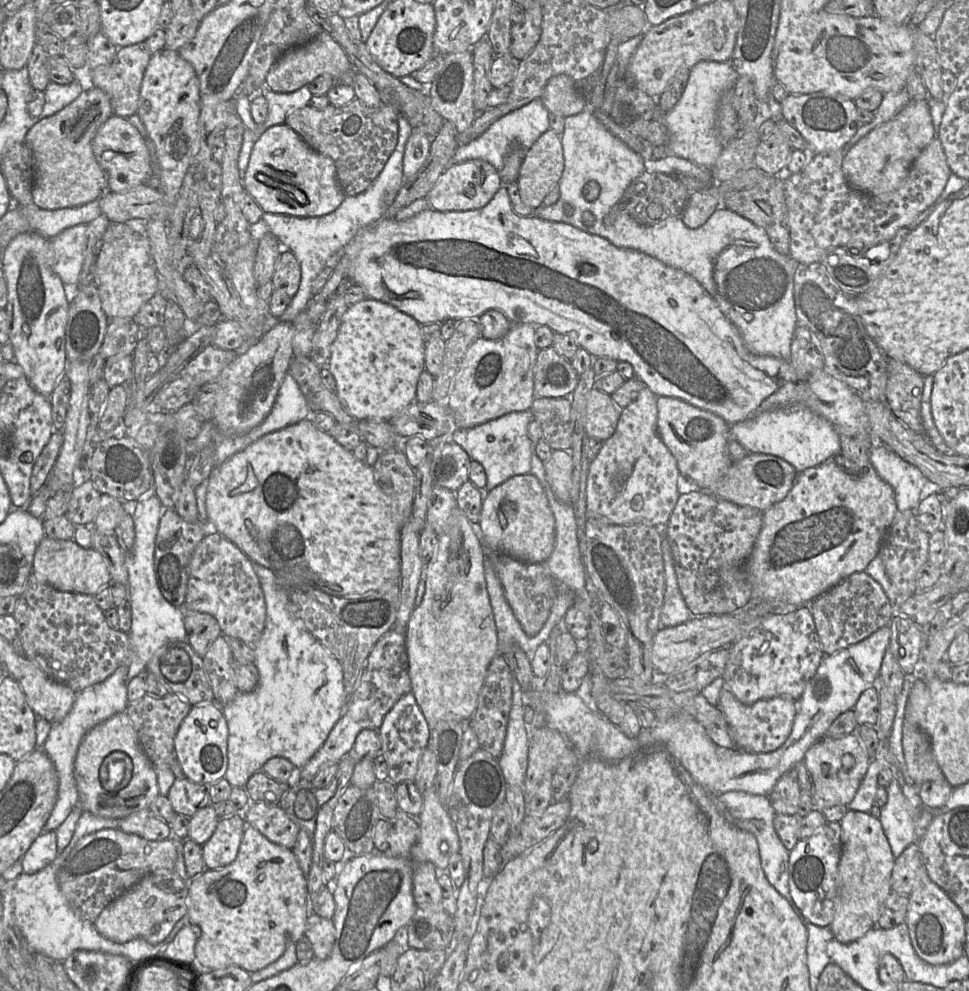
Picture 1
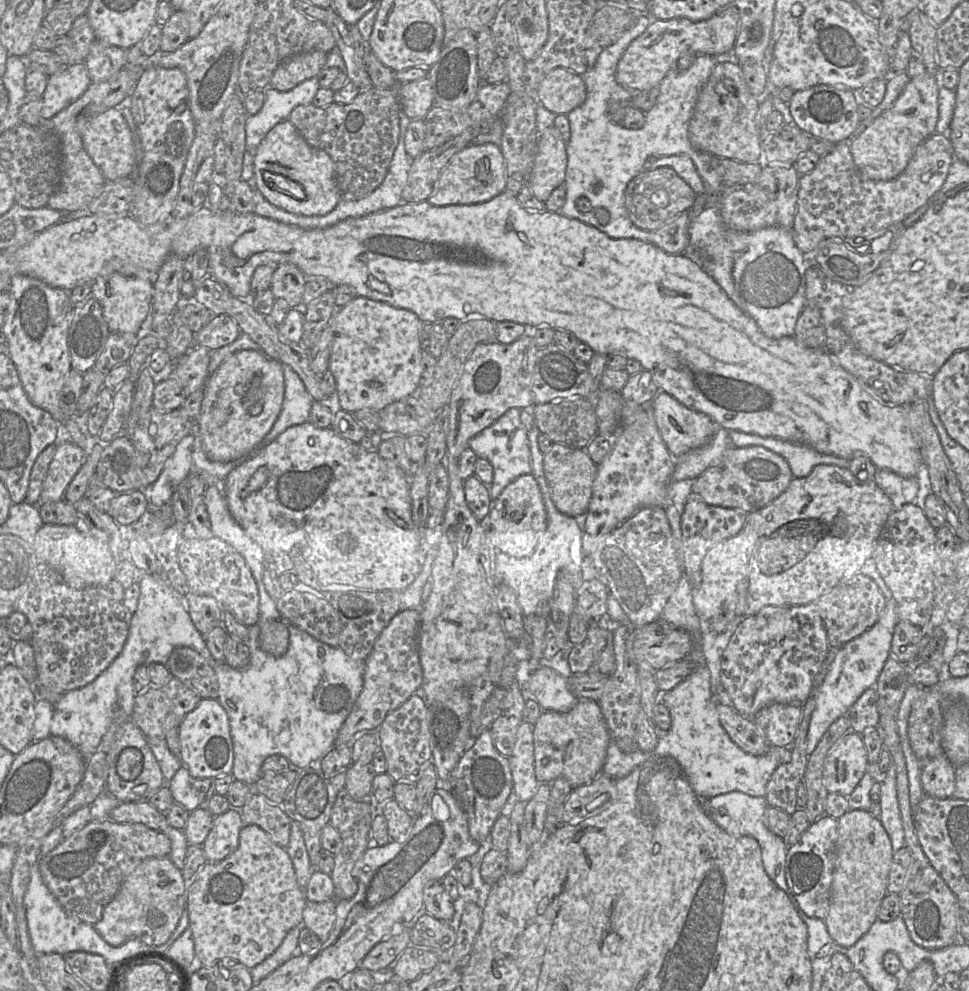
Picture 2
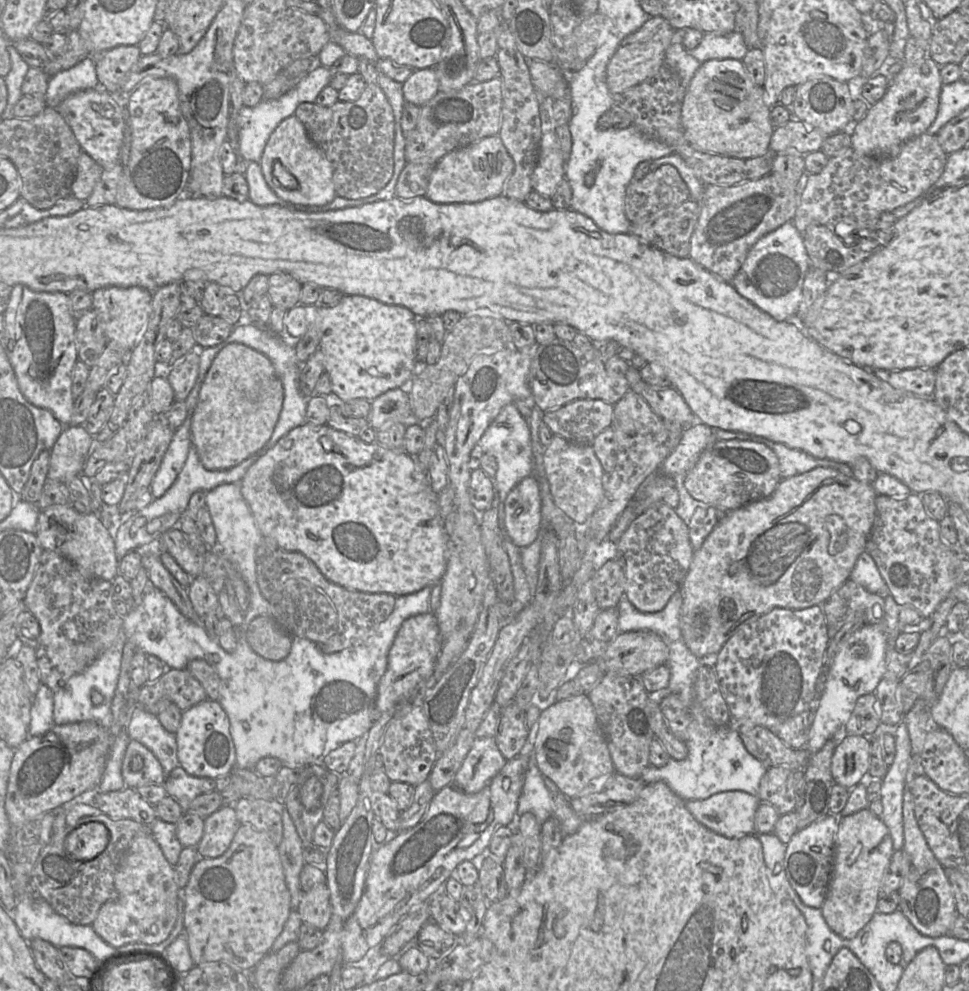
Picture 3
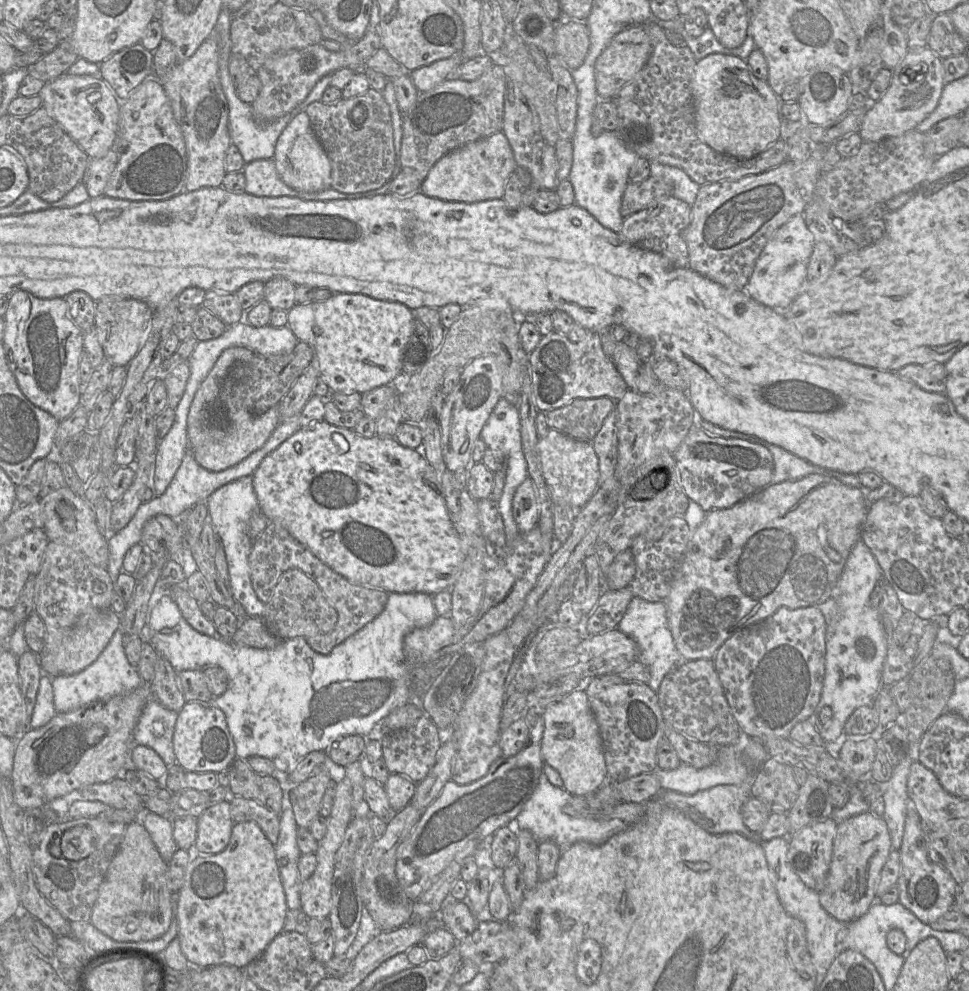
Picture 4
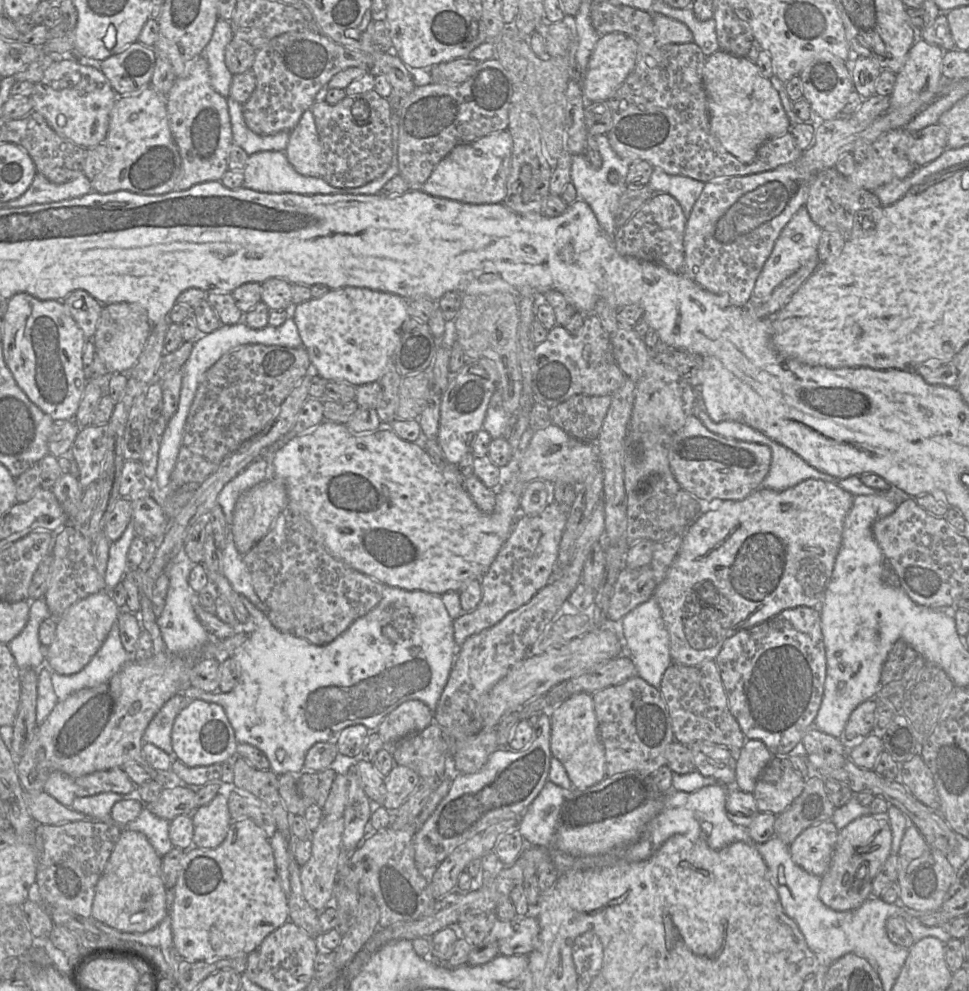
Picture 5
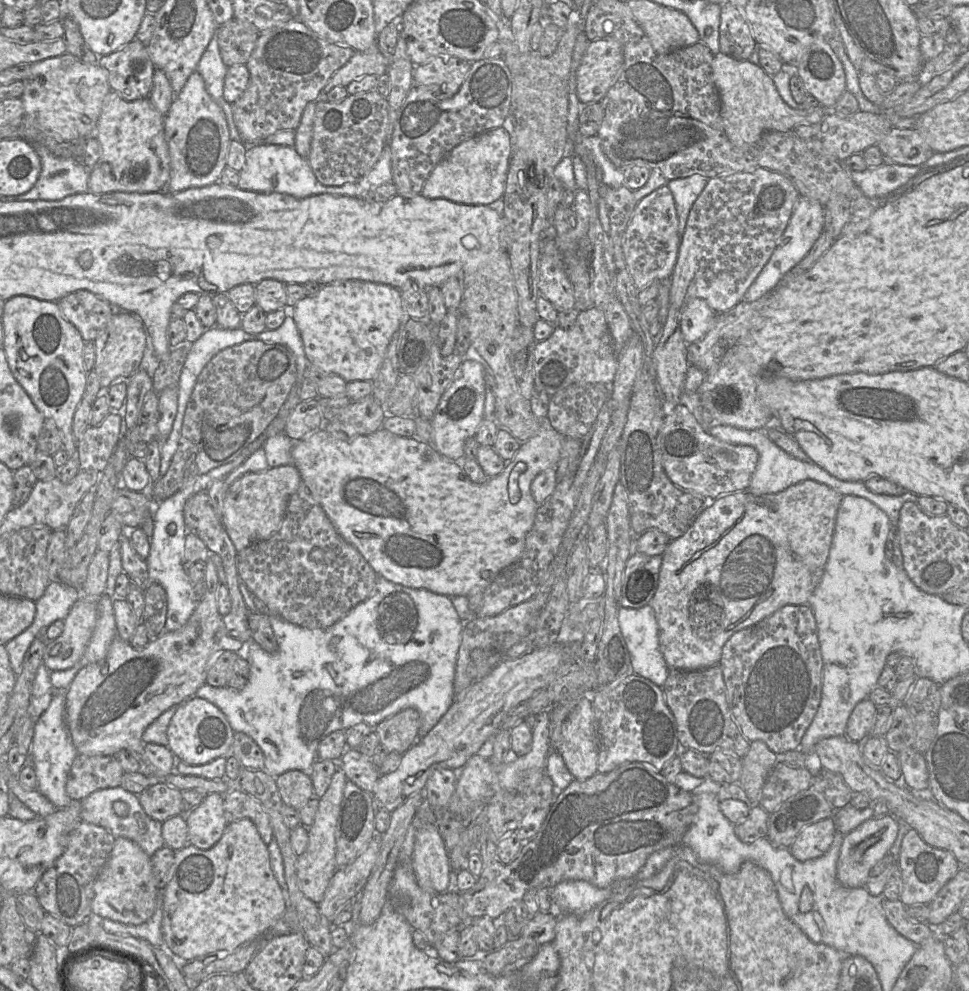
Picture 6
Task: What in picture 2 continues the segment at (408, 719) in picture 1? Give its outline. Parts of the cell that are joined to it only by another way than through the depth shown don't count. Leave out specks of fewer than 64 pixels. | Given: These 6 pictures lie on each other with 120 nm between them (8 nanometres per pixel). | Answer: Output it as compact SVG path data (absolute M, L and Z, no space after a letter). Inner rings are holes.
M420 692L410 696L389 713L378 729L379 748L386 759L387 774L396 782L416 784L425 766L432 760L431 733L427 702Z

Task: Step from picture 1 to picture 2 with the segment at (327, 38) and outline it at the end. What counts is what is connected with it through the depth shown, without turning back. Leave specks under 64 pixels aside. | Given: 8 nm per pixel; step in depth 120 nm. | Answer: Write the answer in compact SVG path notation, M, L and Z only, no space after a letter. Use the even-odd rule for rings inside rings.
M321 50L300 53L282 61L271 77L269 86L278 91L288 91L299 83L317 77L325 67L327 53Z

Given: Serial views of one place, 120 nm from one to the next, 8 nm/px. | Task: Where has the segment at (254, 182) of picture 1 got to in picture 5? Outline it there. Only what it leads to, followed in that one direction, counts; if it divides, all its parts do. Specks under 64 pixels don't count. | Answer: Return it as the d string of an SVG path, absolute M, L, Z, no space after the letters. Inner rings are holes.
M311 109L303 112L296 126L289 132L284 153L299 174L323 178L325 174L323 148Z

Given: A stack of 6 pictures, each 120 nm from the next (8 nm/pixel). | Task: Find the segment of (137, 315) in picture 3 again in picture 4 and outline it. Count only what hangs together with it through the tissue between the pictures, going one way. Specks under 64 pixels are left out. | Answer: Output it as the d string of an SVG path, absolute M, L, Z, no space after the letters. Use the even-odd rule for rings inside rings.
M107 296L95 302L94 326L105 357L114 366L127 367L142 346L154 310L143 301L127 297Z

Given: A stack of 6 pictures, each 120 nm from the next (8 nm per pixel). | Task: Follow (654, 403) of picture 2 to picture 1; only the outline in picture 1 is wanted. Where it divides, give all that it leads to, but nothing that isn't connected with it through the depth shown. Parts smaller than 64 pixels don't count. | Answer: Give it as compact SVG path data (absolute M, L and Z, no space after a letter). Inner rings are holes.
M657 397L658 432L676 459L682 476L707 491L729 470L732 461L727 451L729 425L719 416L672 397Z

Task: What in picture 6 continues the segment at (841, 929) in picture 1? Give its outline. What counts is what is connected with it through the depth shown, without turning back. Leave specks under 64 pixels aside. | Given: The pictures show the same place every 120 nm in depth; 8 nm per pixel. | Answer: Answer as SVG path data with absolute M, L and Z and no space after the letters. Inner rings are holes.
M887 814L880 818L872 817L844 835L837 861L838 881L849 888L865 887L871 869L889 853L896 840L898 830L898 819Z

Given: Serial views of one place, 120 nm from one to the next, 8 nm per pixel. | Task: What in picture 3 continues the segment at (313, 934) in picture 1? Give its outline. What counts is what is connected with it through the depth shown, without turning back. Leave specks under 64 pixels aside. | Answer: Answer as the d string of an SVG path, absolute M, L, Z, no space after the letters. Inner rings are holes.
M327 883L305 892L298 907L303 923L325 930L332 917L331 893Z

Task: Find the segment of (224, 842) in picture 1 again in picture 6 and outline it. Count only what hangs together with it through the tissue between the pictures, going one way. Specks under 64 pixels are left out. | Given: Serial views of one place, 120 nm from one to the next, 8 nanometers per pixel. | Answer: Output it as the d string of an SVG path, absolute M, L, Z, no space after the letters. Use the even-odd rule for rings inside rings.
M224 794L205 795L203 801L185 817L188 844L203 850L210 849L220 840L228 824L224 812Z

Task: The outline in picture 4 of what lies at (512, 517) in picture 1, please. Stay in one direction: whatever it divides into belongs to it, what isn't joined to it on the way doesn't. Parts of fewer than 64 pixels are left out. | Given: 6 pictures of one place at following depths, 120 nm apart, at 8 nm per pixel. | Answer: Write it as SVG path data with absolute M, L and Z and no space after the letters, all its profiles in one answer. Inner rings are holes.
M528 477L515 491L512 501L512 513L520 533L527 533L538 524L537 492L533 481Z

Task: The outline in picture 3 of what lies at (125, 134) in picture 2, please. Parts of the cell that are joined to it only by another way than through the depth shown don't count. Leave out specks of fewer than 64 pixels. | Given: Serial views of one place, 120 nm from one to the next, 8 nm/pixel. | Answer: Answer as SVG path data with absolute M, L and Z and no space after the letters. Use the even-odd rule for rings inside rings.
M87 89L68 96L57 108L72 130L82 151L86 152L102 169L111 169L120 163L124 140L124 108L106 90Z

